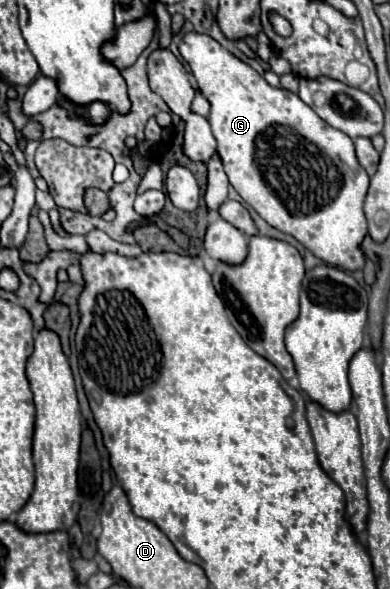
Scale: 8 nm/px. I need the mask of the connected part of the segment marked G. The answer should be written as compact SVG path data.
M189 32L183 36L179 52L191 66L201 94L211 104L209 122L217 140L217 154L221 156L227 178L239 196L267 224L297 238L313 252L313 256L343 270L361 270L365 256L359 244L367 234L363 200L369 188L369 176L359 168L353 140L345 132L323 122L295 92L271 86L247 62L233 56L211 36Z

